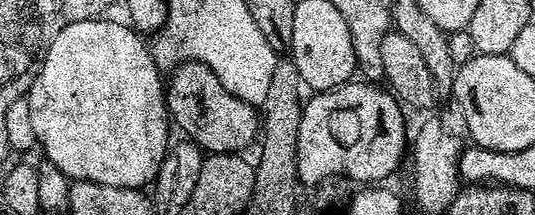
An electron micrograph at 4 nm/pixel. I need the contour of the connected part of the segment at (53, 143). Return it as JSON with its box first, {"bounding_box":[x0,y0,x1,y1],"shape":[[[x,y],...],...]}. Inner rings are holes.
{"bounding_box":[28,19,172,189],"shape":[[[91,19],[72,23],[68,27],[64,27],[64,31],[60,31],[60,35],[56,35],[56,39],[52,39],[52,43],[44,50],[44,56],[33,74],[33,77],[35,76],[34,82],[31,85],[29,82],[28,85],[28,97],[30,93],[30,129],[34,132],[35,139],[42,144],[43,151],[46,152],[43,153],[45,160],[51,161],[64,176],[74,181],[91,181],[108,187],[142,189],[149,186],[157,177],[160,171],[160,163],[166,158],[166,151],[172,144],[172,136],[170,137],[172,122],[170,112],[166,109],[164,77],[158,74],[158,65],[154,62],[153,55],[146,50],[145,43],[142,42],[145,40],[129,24],[126,24],[126,26],[121,25],[118,21],[106,20]]]}

